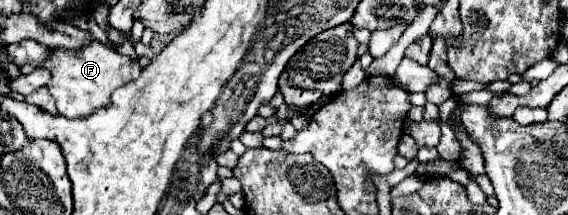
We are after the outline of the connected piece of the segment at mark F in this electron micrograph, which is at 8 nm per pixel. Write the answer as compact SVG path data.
M93 41L87 47L81 49L51 49L53 55L41 63L43 69L51 71L51 79L47 83L47 89L51 97L55 99L57 111L65 117L79 117L79 115L89 115L97 107L107 107L111 93L137 79L141 75L141 65L137 61L131 61L125 55L119 55L111 47Z

